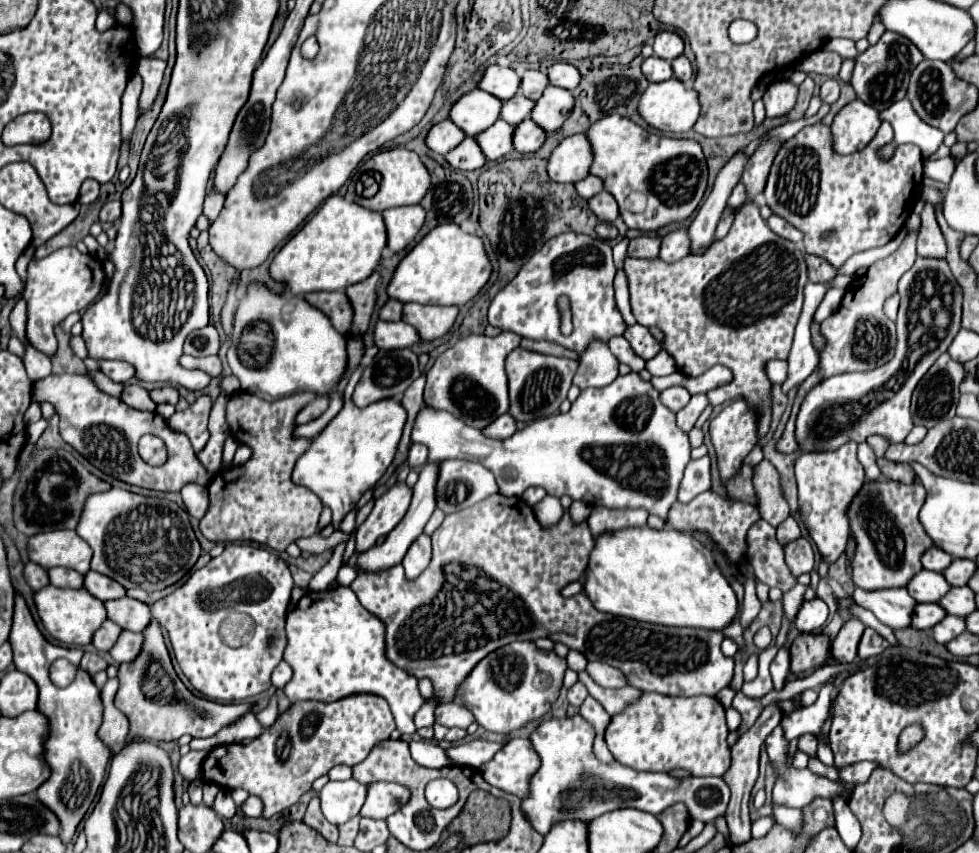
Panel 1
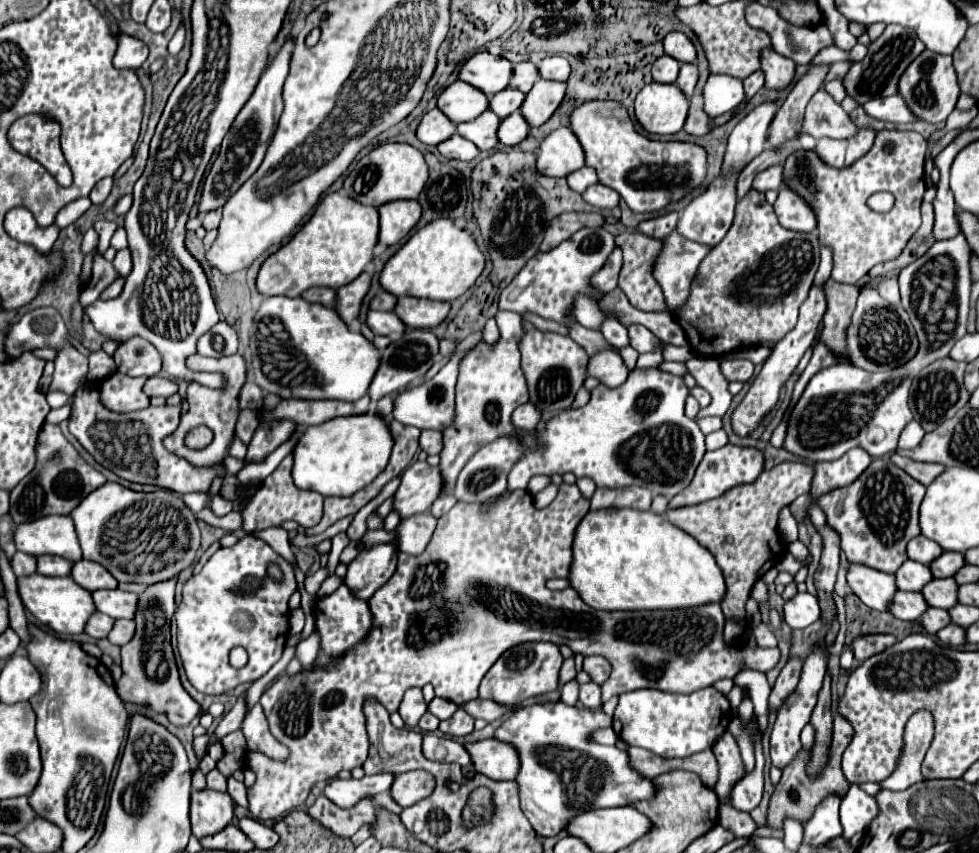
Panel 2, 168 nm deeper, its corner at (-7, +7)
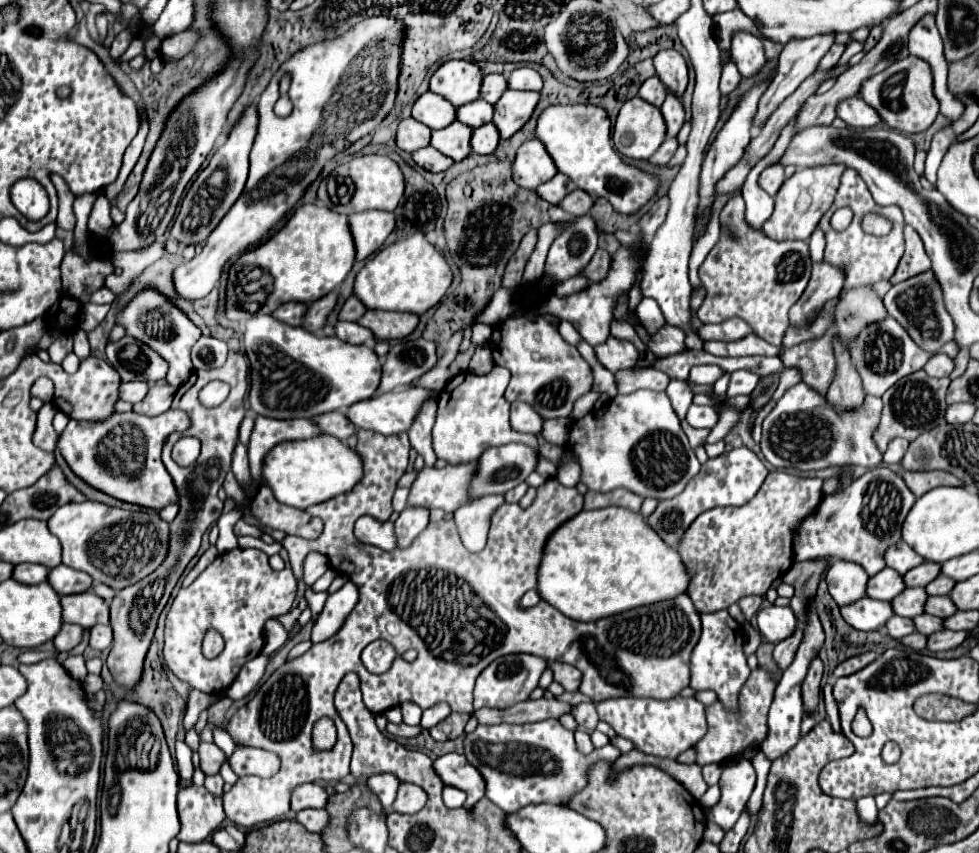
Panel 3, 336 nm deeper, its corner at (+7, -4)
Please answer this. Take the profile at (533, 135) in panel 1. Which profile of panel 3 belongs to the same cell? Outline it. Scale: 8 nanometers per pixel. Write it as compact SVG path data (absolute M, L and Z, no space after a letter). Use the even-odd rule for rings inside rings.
M485 123L485 125L477 127L477 129L473 129L471 149L475 153L481 153L481 155L493 153L497 143L499 143L499 135L497 135L497 129L493 127L493 123Z

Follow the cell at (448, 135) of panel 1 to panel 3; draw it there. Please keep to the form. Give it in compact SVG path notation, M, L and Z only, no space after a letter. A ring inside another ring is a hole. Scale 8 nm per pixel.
M411 117L399 121L399 127L397 127L397 147L399 149L413 153L421 147L427 147L429 137L431 137L431 129L421 125L419 121L413 121Z

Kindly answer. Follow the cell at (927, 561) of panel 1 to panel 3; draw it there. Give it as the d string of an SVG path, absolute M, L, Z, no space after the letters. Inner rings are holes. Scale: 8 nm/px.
M899 541L885 551L885 563L887 567L895 569L899 575L905 575L909 569L921 565L923 559L913 549L909 549L909 545Z

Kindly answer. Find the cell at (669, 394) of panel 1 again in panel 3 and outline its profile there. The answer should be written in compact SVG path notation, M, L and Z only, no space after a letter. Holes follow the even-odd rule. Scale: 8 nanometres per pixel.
M691 405L689 411L687 411L687 423L691 427L701 427L701 429L711 429L715 427L717 423L717 411L709 405L703 405L703 407L697 407L697 405Z

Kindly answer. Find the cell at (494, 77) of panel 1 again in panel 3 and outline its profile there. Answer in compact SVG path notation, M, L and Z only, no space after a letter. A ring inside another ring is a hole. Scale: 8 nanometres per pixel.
M445 61L441 63L431 79L429 79L429 91L443 95L453 105L465 105L469 101L479 99L481 91L481 69L471 61Z

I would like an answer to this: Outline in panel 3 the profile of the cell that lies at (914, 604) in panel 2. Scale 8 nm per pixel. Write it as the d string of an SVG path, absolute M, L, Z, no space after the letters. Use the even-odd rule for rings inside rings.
M861 597L859 601L841 607L841 615L851 627L859 631L875 631L885 625L885 621L893 615L893 611L885 601Z

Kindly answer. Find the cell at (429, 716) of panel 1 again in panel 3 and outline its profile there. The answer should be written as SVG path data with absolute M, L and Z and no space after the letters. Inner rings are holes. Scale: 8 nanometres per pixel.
M437 703L437 705L429 707L427 711L423 711L421 727L423 727L423 729L431 729L431 727L433 727L433 725L437 725L439 721L443 721L449 713L451 713L449 703Z

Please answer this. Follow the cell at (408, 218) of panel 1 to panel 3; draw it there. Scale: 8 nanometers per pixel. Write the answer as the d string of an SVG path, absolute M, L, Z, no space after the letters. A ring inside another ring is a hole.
M369 210L349 215L349 229L355 243L355 259L371 257L395 227L393 212Z

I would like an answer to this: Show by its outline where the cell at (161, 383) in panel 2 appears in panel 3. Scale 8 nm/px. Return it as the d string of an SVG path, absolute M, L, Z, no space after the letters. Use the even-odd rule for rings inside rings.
M121 381L119 385L119 399L127 401L127 403L137 403L145 397L149 385L143 383L143 381Z

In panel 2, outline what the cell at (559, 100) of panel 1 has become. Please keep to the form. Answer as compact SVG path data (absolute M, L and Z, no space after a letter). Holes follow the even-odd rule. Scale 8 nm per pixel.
M553 80L535 82L535 86L525 96L525 102L521 106L521 112L527 118L527 122L531 126L545 124L563 102L565 90L567 90L565 82L553 82Z

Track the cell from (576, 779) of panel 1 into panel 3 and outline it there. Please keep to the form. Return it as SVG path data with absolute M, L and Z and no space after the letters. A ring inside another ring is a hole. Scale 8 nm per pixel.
M557 719L523 725L477 725L473 733L467 733L463 749L467 761L485 777L485 797L505 813L515 813L531 803L565 805L577 789L585 787L587 769L593 761L615 761L621 755L611 743L583 755L575 745L573 731L565 729Z

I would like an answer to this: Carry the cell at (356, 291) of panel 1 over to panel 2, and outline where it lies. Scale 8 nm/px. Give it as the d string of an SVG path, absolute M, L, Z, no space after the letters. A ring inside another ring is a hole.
M363 272L359 278L337 290L337 312L345 324L353 324L355 320L359 320L363 298L371 288L371 278L373 272Z

